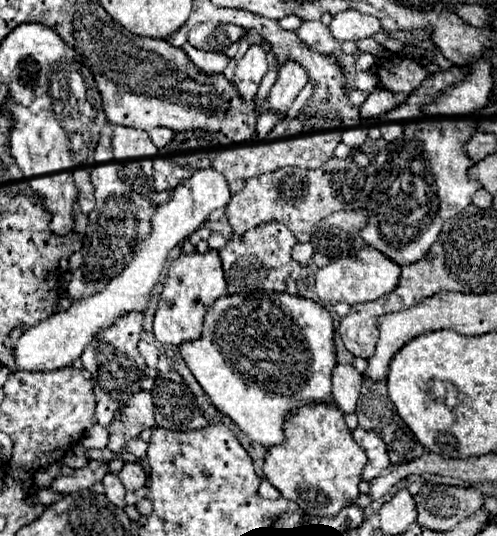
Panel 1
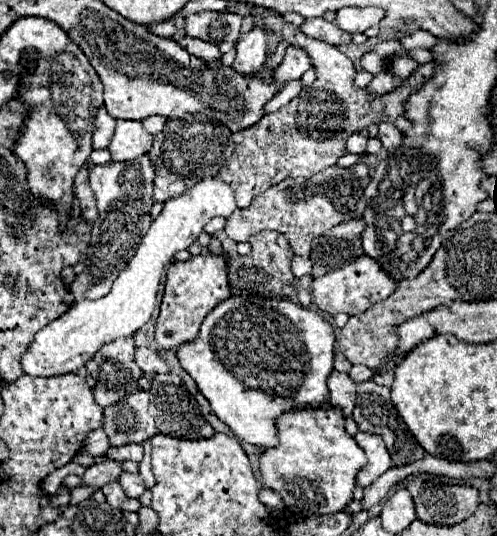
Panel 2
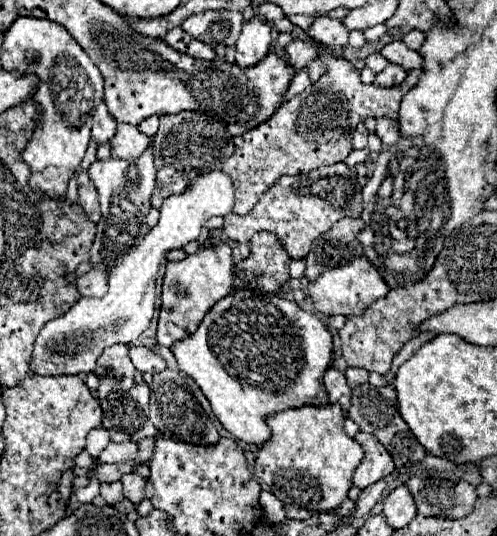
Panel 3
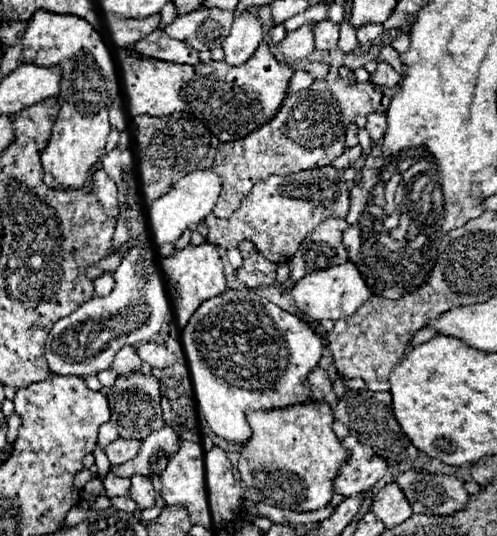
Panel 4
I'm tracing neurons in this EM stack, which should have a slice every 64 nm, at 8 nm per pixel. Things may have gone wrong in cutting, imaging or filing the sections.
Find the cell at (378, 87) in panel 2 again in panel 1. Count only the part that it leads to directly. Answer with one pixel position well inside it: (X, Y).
(380, 102)

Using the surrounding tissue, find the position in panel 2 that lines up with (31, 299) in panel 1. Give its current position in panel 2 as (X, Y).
(32, 307)

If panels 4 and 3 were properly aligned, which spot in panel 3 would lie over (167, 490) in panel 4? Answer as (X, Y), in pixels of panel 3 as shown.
(159, 492)

